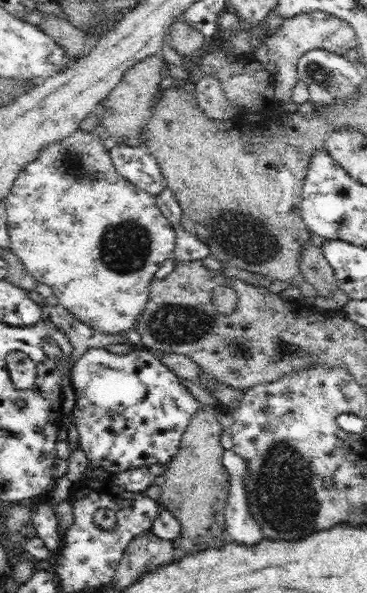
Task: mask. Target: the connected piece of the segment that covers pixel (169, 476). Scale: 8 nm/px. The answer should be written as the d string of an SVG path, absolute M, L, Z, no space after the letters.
M202 406L193 416L182 435L182 442L175 457L164 466L164 484L158 501L180 522L181 534L173 540L174 549L181 548L187 554L205 550L209 546L223 546L226 518L224 517L229 496L229 472L223 467L226 452L220 442L224 428L219 424L222 410L217 406Z

